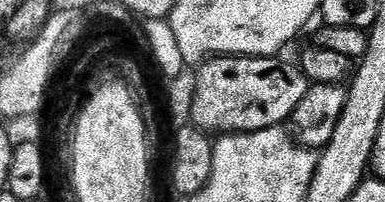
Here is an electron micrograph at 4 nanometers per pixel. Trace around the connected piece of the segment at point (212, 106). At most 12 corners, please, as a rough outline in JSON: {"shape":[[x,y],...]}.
{"shape":[[213,57],[191,123],[209,134],[289,121],[307,95],[297,63]]}

